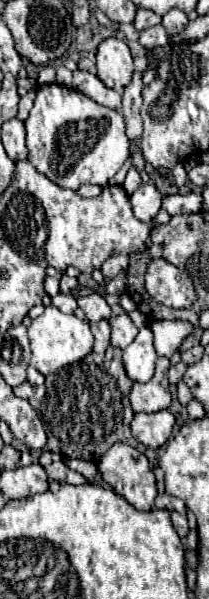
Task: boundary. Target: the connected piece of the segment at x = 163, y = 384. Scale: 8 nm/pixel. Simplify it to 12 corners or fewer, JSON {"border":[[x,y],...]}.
{"border":[[159,357],[149,383],[133,383],[135,413],[155,413],[171,405],[169,359]]}

